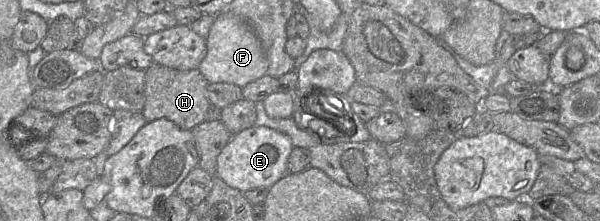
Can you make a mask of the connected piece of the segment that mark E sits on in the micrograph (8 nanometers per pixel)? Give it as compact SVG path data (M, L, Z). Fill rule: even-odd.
M255 125L232 136L217 157L215 176L242 193L258 187L269 189L286 174L292 174L287 173L287 164L293 148L287 135Z

